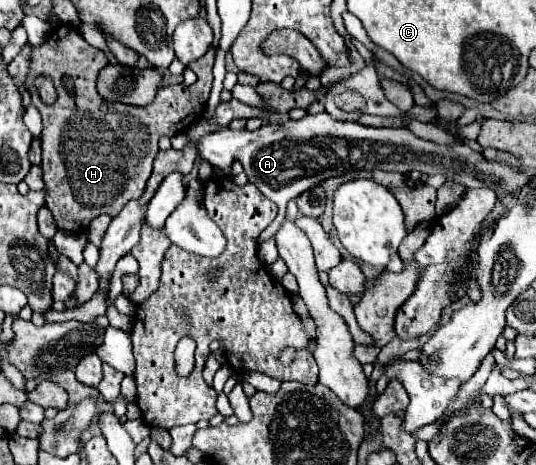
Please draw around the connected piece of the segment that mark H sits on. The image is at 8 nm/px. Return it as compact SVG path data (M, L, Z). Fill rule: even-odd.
M56 26L46 42L42 46L32 46L30 52L30 72L28 80L24 84L24 88L30 91L32 98L32 106L38 108L42 122L44 122L44 130L42 130L42 178L46 184L46 206L50 208L50 212L54 214L54 222L58 226L58 230L88 230L88 224L100 216L100 214L108 214L108 216L116 216L130 200L136 200L142 196L144 188L146 188L146 180L150 178L152 172L152 162L158 154L158 140L165 135L172 137L177 133L176 125L184 122L184 128L192 124L192 120L196 120L200 116L200 112L204 112L204 106L208 102L210 96L210 88L212 88L212 66L214 66L214 48L210 48L210 52L206 56L202 56L200 60L191 62L188 67L196 69L198 80L184 88L184 86L162 86L158 90L158 96L154 98L152 104L148 106L126 106L126 104L106 104L98 94L96 94L96 78L98 72L106 66L106 56L102 50L92 48L78 30L74 30L72 26ZM38 74L48 74L54 80L56 92L58 92L58 100L52 106L46 106L38 100L38 92L33 86L33 81Z

